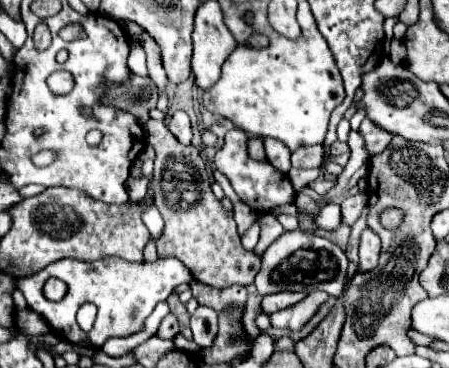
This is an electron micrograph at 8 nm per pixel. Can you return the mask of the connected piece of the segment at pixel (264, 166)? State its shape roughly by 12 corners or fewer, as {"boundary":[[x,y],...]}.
{"boundary":[[227,131],[215,167],[257,213],[293,203],[289,177]]}

